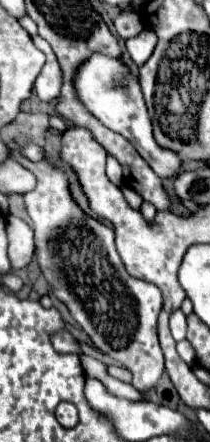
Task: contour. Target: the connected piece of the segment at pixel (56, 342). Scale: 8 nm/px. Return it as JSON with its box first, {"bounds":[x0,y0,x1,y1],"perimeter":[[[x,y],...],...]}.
{"bounds":[53,331,81,355],"perimeter":[[[57,331],[53,335],[53,347],[59,353],[79,353],[81,355],[81,347],[79,347],[77,339],[69,331]]]}

